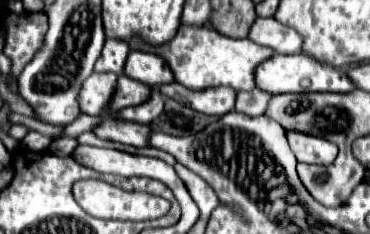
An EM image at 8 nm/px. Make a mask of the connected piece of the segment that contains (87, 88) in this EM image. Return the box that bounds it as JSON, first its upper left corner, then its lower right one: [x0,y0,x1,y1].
[77,72,117,116]

